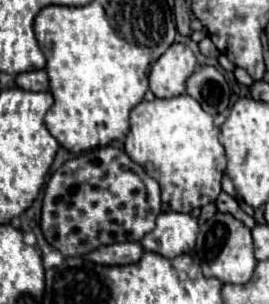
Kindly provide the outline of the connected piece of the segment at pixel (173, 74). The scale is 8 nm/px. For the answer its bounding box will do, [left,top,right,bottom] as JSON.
[150,42,198,98]

